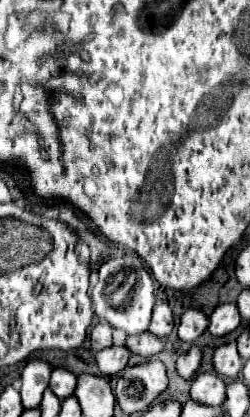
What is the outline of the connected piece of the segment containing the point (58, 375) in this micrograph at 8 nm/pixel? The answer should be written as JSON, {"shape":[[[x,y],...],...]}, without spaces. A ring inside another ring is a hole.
{"shape":[[[55,368],[53,374],[51,374],[51,382],[49,382],[49,388],[61,398],[69,398],[75,388],[77,388],[77,376],[65,368]]]}

